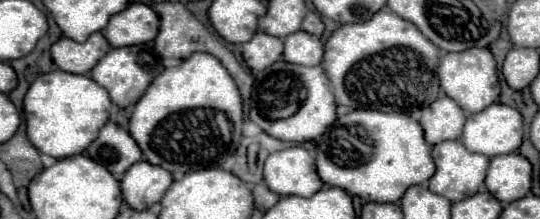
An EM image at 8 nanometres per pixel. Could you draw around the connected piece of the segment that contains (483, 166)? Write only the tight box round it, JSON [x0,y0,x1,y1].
[429,140,489,202]

